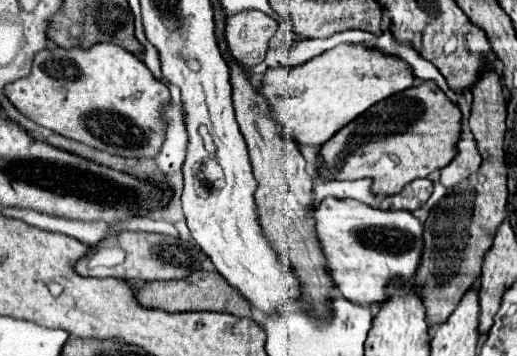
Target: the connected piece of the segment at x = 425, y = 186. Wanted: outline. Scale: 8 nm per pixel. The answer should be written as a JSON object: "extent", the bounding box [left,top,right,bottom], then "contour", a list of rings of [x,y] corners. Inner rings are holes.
{"extent":[391,179,433,211],"contour":[[[415,179],[401,193],[393,195],[391,209],[415,211],[431,197],[431,193],[433,193],[433,181],[431,179]]]}

